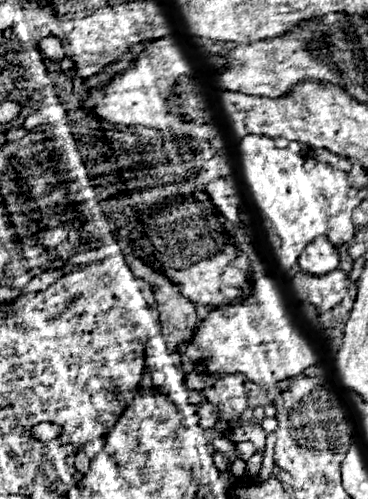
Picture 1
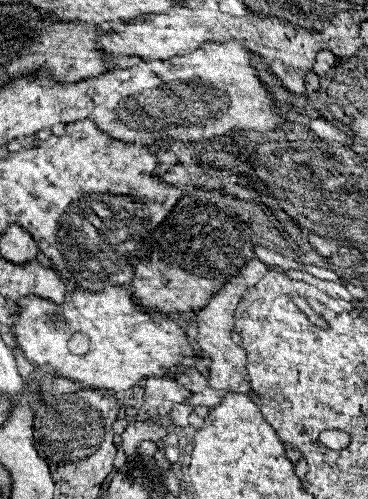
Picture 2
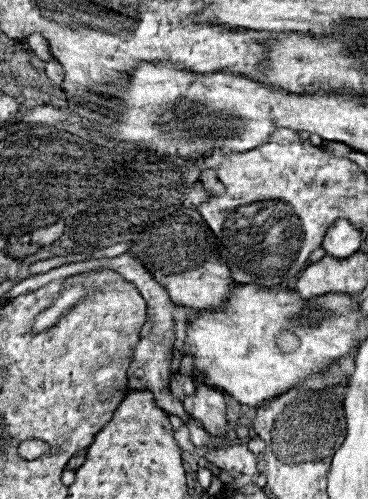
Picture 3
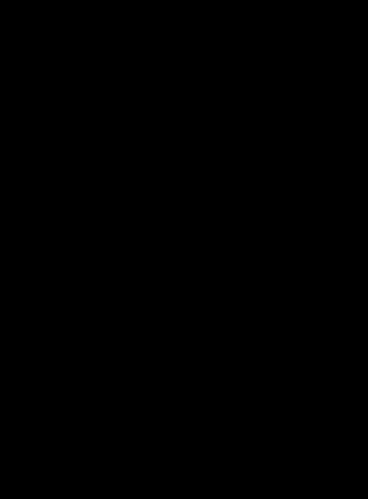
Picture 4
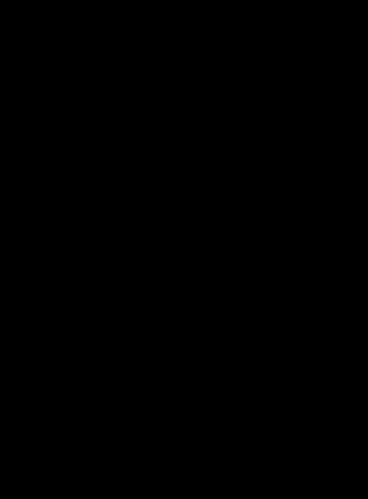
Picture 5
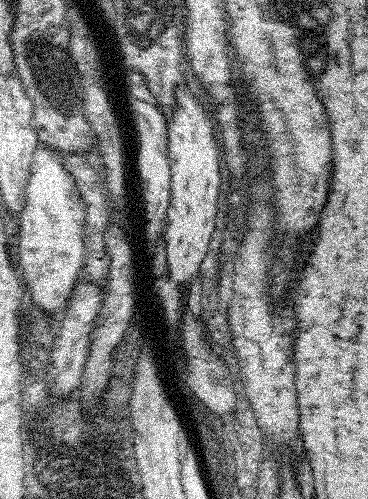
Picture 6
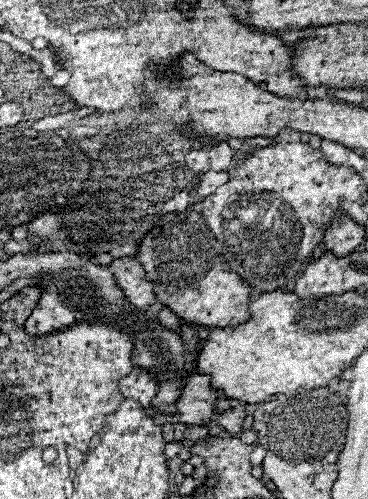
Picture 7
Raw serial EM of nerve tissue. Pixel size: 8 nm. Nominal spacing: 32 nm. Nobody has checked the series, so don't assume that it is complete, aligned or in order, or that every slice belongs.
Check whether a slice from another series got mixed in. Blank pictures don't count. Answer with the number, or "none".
6

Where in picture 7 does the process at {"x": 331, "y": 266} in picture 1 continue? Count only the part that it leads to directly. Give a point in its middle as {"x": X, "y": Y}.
{"x": 343, "y": 237}

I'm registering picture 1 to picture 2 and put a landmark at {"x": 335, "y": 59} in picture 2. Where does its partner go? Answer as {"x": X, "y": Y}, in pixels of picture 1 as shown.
{"x": 38, "y": 45}

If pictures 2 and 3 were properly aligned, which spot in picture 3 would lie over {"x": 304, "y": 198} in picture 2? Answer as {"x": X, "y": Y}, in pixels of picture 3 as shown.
{"x": 70, "y": 189}

